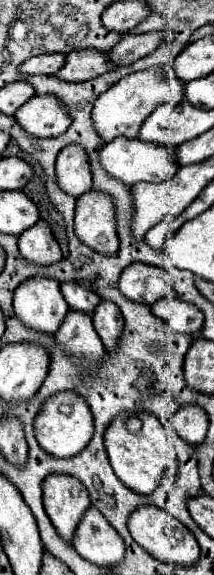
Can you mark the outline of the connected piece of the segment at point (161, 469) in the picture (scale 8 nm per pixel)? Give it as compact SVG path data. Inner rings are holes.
M139 411L139 417L143 421L143 427L137 433L131 433L125 427L125 419L129 417L129 413L119 413L111 425L105 429L105 447L109 453L109 461L111 467L115 471L115 475L133 491L141 493L141 495L149 495L163 479L167 469L175 467L175 461L171 459L169 447L167 447L167 435L165 435L165 427L163 423L147 411Z

